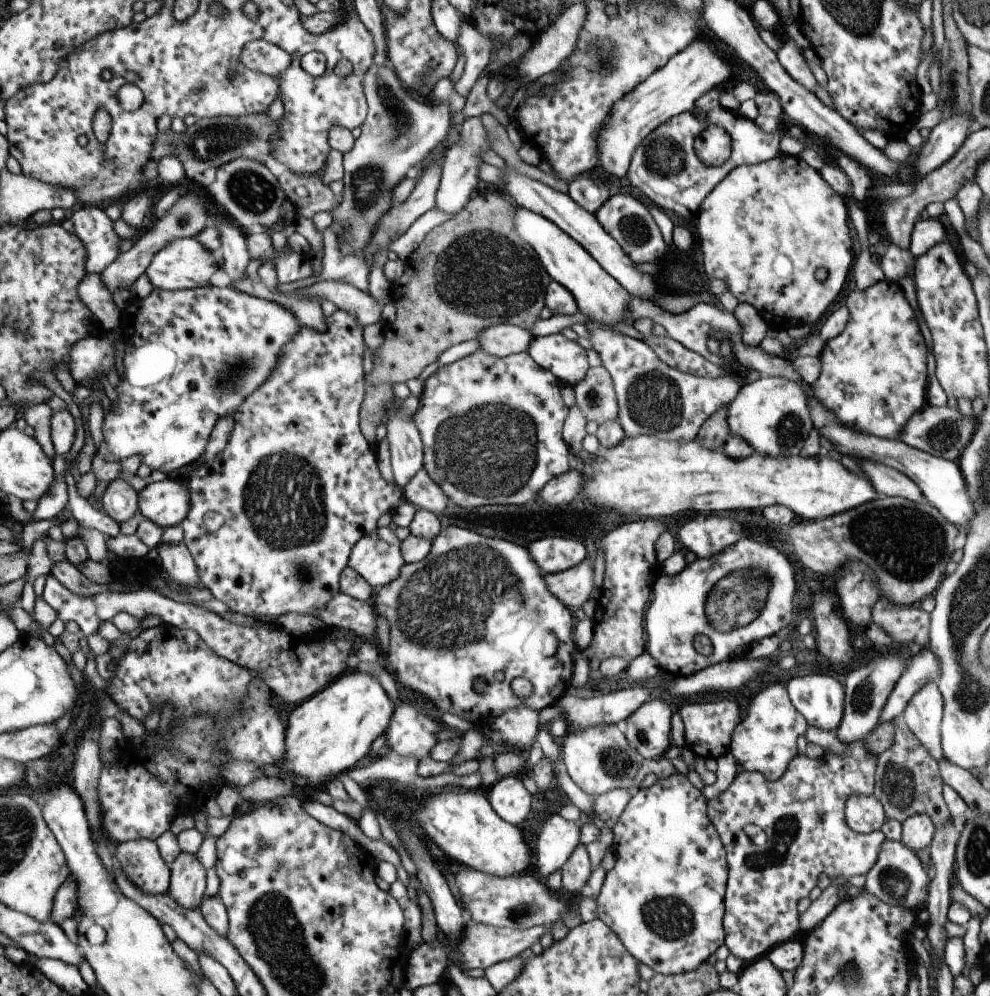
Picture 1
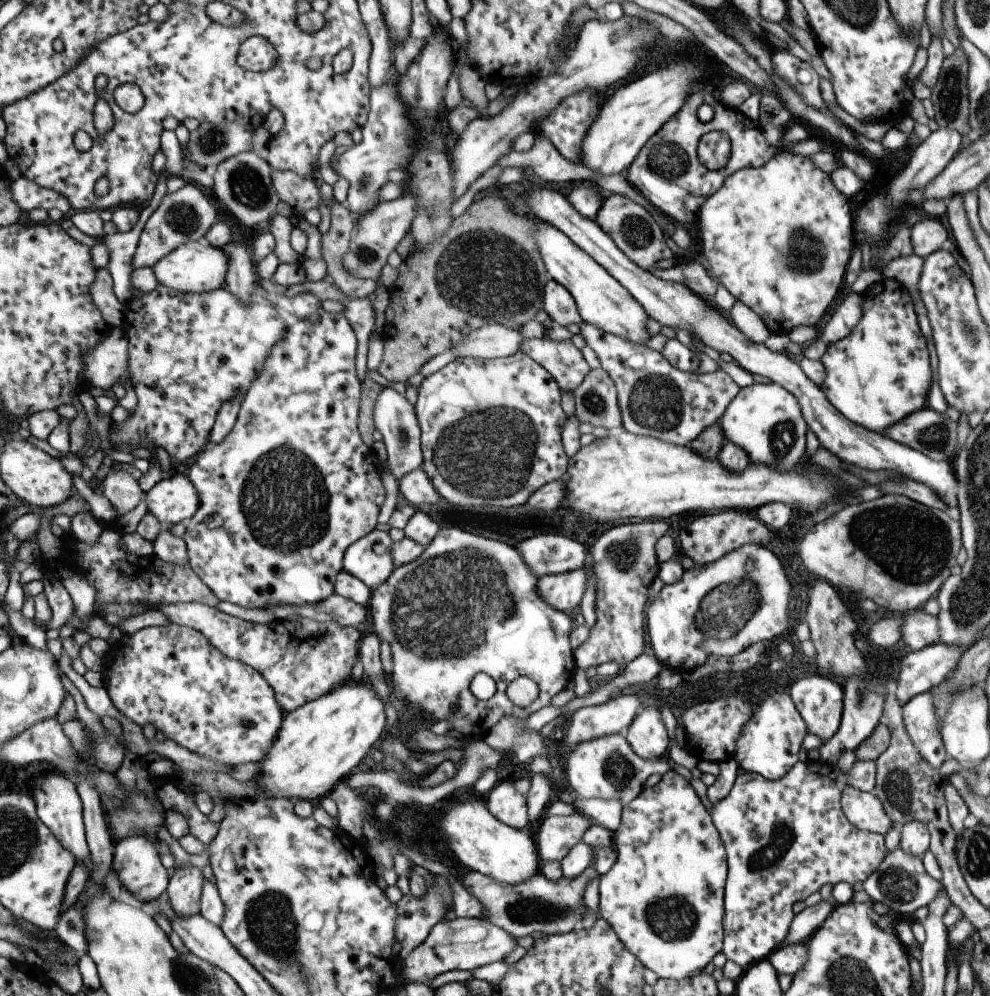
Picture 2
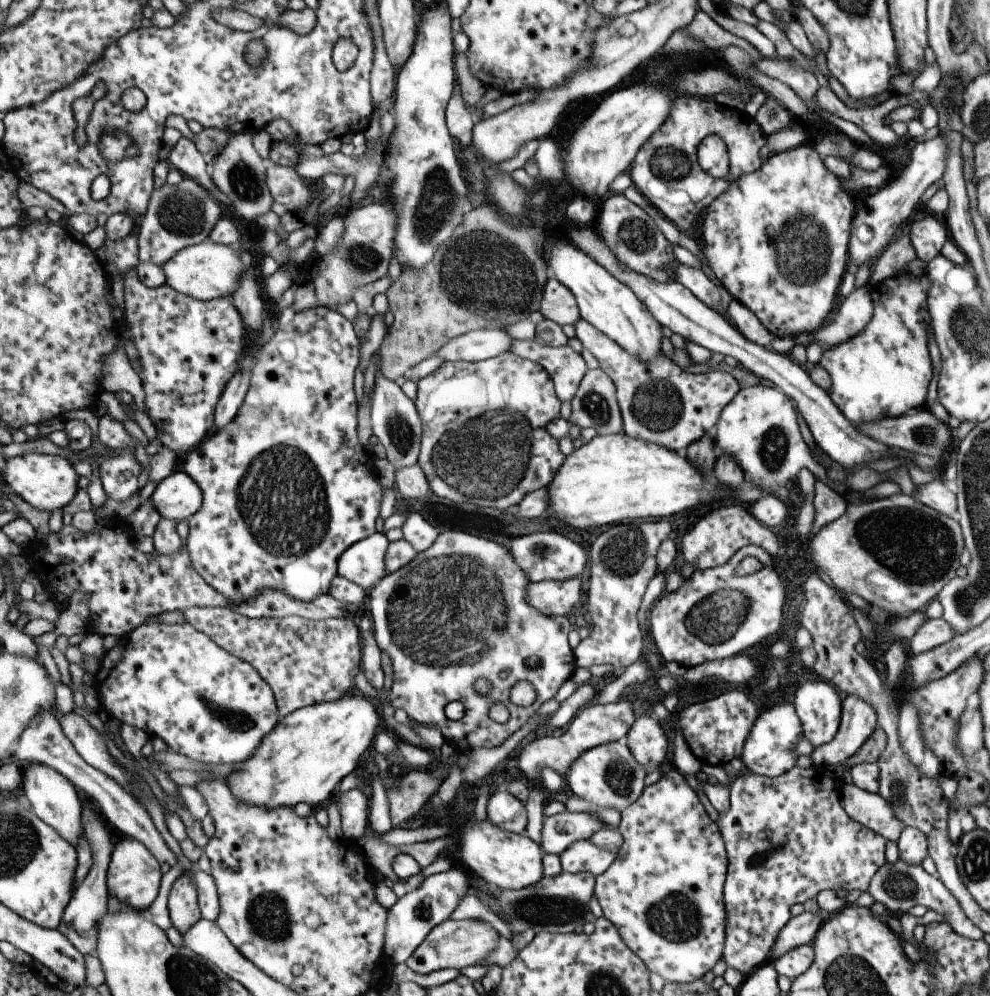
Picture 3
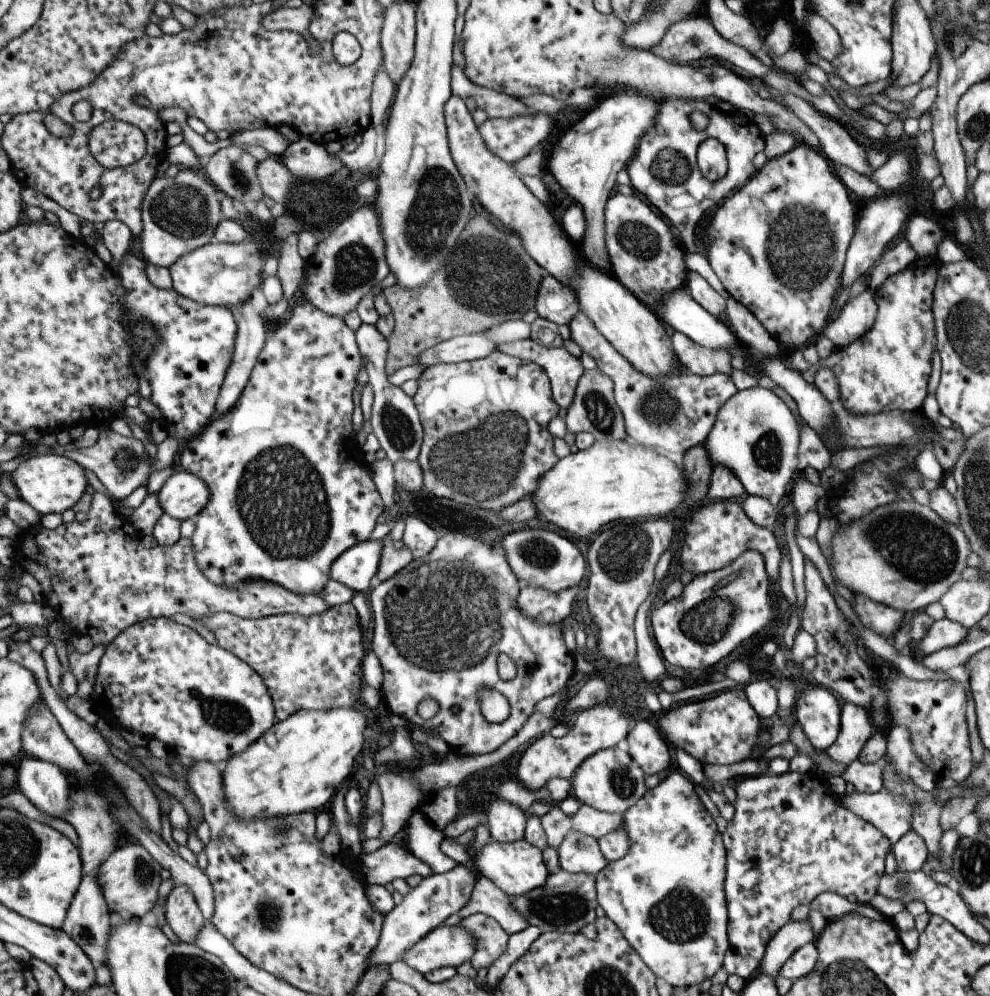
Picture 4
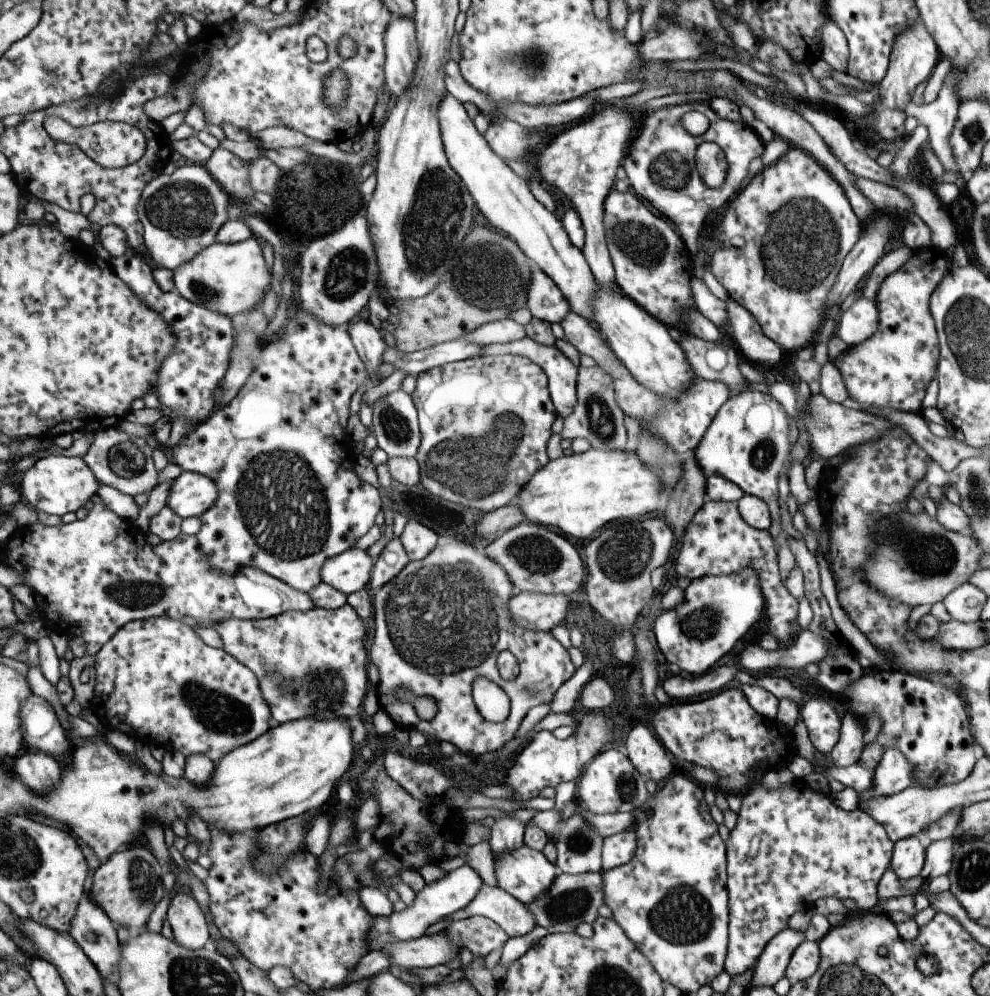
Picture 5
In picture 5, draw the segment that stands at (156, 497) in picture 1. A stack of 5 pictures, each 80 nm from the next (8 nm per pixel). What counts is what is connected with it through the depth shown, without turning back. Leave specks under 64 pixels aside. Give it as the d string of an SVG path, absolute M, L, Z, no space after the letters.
M185 471L174 479L167 505L183 518L200 517L219 498L220 488L212 478Z

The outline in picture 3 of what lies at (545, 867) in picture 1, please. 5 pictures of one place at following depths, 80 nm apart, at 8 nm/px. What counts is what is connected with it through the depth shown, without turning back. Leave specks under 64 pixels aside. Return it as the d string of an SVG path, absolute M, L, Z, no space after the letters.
M563 811L544 816L538 844L543 853L558 856L572 842L577 839L588 839L603 826L605 824L602 824L602 820L597 815L588 812Z

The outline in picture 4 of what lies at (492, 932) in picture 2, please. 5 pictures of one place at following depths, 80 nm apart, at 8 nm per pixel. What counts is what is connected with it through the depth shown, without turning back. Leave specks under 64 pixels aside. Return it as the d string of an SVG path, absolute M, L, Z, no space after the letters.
M460 924L445 926L436 928L425 938L422 938L415 946L412 946L403 954L403 962L406 962L409 966L421 972L421 974L427 974L427 972L431 972L435 968L443 968L443 966L452 966L457 970L458 966L461 966L464 962L471 962L477 947L477 939L463 929Z

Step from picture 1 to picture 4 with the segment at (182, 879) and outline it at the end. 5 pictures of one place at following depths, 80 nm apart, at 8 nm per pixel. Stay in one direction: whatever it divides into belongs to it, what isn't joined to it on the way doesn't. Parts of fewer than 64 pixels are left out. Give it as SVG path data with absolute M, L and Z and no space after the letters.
M187 885L175 886L168 896L165 917L179 942L190 945L197 942L202 928L207 924L192 888Z

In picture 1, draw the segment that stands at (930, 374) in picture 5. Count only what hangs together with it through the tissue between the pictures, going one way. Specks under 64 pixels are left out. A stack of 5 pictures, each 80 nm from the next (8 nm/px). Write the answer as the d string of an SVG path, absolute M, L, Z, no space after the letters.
M885 278L861 291L852 291L847 295L844 305L849 311L849 320L837 336L824 342L822 351L818 356L818 359L820 360L820 373L817 380L811 383L812 394L825 408L827 408L827 410L833 411L833 414L841 424L847 425L856 431L875 435L877 438L885 437L886 439L897 439L899 432L901 432L901 428L904 427L908 418L917 411L920 411L926 405L926 386L928 384L928 378L925 369L925 364L927 364L925 356L927 356L927 350L925 349L925 344L923 343L923 337L921 337L916 317L913 315L911 306L907 303L905 297L903 297L903 291L899 287L899 284L888 281Z

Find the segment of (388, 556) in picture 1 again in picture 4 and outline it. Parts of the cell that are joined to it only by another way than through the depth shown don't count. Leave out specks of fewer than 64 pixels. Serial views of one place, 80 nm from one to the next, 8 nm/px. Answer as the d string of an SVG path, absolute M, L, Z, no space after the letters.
M381 540L372 542L362 542L353 548L350 548L346 553L340 556L332 566L331 579L343 583L345 586L351 587L355 592L359 591L364 594L370 593L376 585L375 578L377 571L380 570L381 559L384 558L384 546Z

